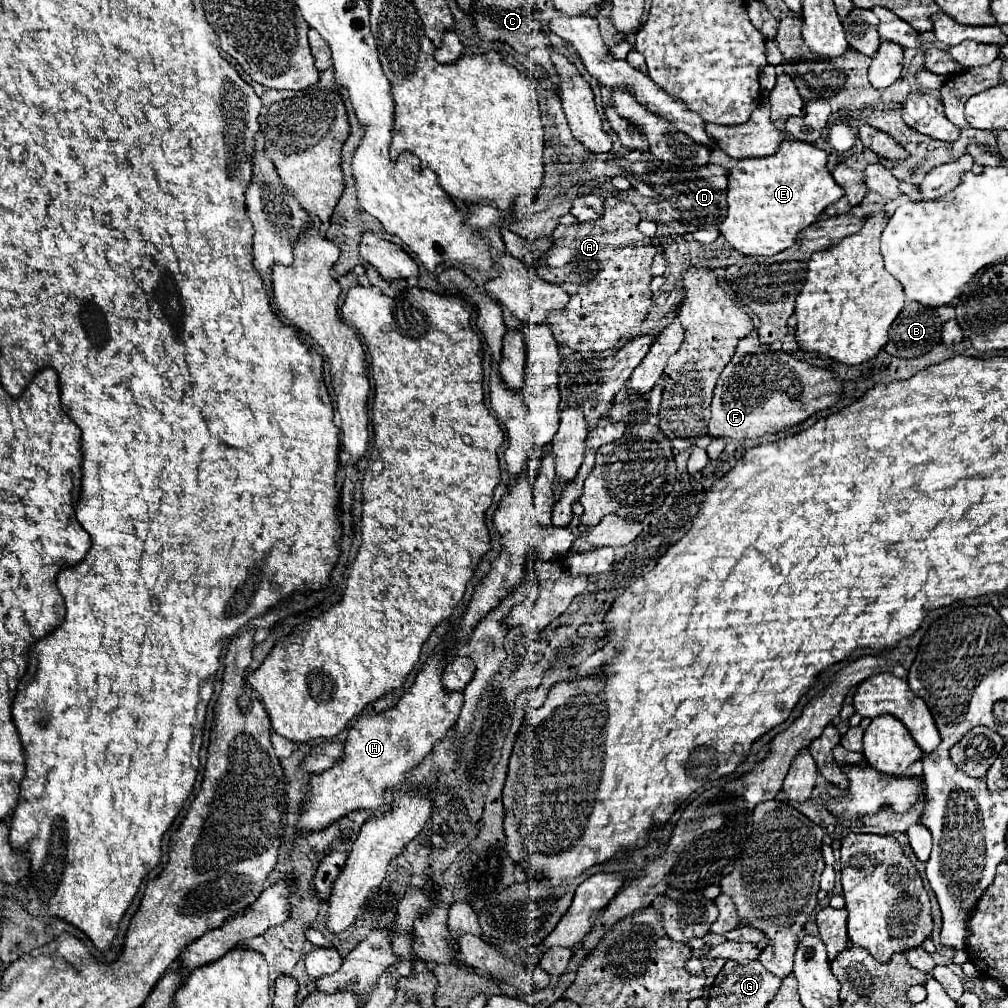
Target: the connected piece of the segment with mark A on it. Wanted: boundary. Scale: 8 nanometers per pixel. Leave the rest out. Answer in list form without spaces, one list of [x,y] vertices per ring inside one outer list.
[[[617,196],[605,200],[605,214],[599,220],[575,226],[557,226],[555,244],[541,258],[537,276],[561,286],[569,294],[563,314],[549,314],[547,322],[559,344],[571,350],[601,352],[613,348],[621,338],[639,332],[651,306],[651,262],[657,250],[651,238],[637,230],[639,210]]]

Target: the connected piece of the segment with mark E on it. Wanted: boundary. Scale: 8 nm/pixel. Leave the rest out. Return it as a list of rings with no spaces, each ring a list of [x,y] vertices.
[[[785,140],[777,154],[767,158],[739,160],[729,174],[729,214],[721,224],[721,234],[729,246],[745,256],[773,256],[795,244],[801,230],[811,226],[823,210],[843,196],[843,188],[827,170],[827,154],[809,142]]]

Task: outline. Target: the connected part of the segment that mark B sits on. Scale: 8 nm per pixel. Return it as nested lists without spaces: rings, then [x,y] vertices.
[[[911,302],[895,318],[889,332],[887,352],[897,358],[917,358],[941,342],[941,318],[927,306]]]

